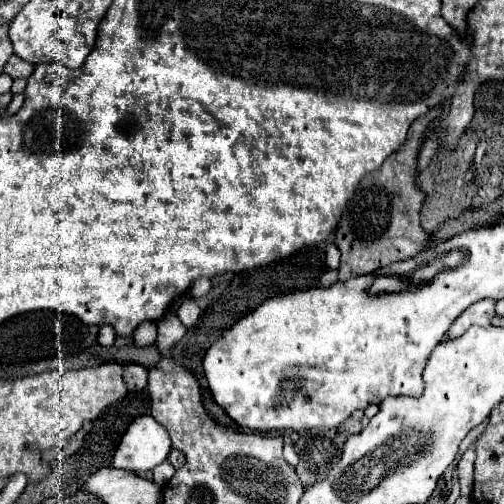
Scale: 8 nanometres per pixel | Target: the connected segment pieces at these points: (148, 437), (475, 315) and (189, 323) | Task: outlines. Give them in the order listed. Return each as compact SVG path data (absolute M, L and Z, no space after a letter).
M143 415L137 417L121 437L121 443L113 455L113 467L145 473L161 465L169 453L171 441L167 431L155 423L151 415Z
M483 299L475 305L471 305L463 315L459 315L459 319L451 325L451 331L447 333L447 339L453 339L453 337L459 337L463 335L471 325L481 325L481 327L487 327L489 321L495 317L495 307L497 307L497 301L495 299Z
M187 295L187 297L183 299L183 303L181 303L181 307L177 309L177 317L179 317L181 323L189 329L189 327L193 327L193 325L199 321L199 315L201 315L199 305L195 303L193 297Z

